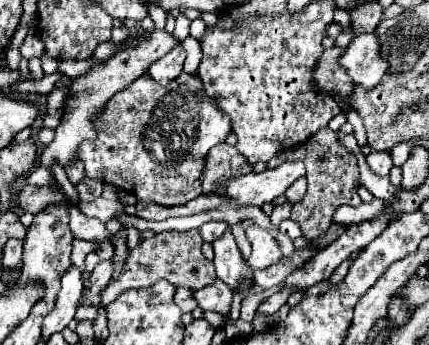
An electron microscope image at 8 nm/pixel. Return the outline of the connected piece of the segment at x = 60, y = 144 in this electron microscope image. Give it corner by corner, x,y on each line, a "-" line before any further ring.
155,29
155,31
151,31
151,39
143,41
143,43
131,47
131,49
125,49
125,51
113,55
107,61
99,61
91,71
87,71
85,75
77,77
73,81
73,87
71,87
71,99
67,101
67,113
63,117
63,123
55,129
53,143
45,147
43,155
41,155
41,163
45,167
51,167
55,159
61,165
65,165
67,161
75,159
75,153
77,153
77,147
79,147
81,141
85,141
85,139
97,139
97,133
93,131
93,123
89,121
89,117
93,113
101,111
101,107
107,103
109,97
113,97
117,91
123,91
129,83
133,83
133,79
137,79
139,75
143,75
153,61
161,59
175,45
177,45
177,41
175,41
173,35
169,35
163,29

